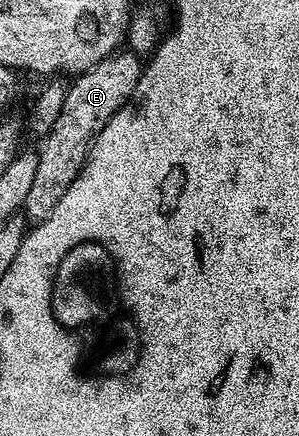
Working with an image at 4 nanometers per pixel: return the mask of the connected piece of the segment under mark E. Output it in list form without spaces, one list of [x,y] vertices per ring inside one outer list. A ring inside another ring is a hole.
[[[119,48],[104,60],[100,60],[100,64],[77,75],[71,81],[74,83],[66,86],[64,108],[60,108],[56,124],[52,124],[50,131],[41,139],[42,147],[37,147],[36,150],[36,177],[32,179],[32,189],[28,191],[24,207],[27,219],[44,219],[52,212],[52,208],[56,208],[60,196],[68,192],[68,184],[76,180],[86,163],[86,153],[90,150],[94,137],[132,96],[142,75],[143,65],[143,59],[136,57],[129,48]]]

